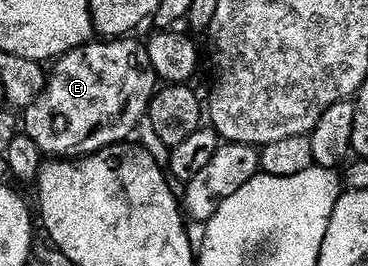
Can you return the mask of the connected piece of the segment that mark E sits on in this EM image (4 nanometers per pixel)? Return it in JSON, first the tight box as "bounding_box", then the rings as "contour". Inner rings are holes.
{"bounding_box":[22,39,158,159],"contour":[[[96,39],[87,45],[78,47],[74,51],[70,51],[66,55],[57,57],[54,64],[51,66],[48,73],[48,82],[42,91],[42,95],[38,95],[38,99],[34,99],[34,103],[30,103],[28,109],[23,110],[22,113],[22,133],[23,136],[34,139],[34,143],[38,145],[41,153],[48,159],[79,159],[82,157],[89,157],[92,153],[102,151],[111,145],[119,145],[127,142],[128,137],[139,130],[142,122],[147,118],[148,107],[152,104],[152,98],[158,92],[158,78],[154,67],[150,63],[150,55],[148,54],[147,44],[143,40],[132,41],[136,39]]]}

